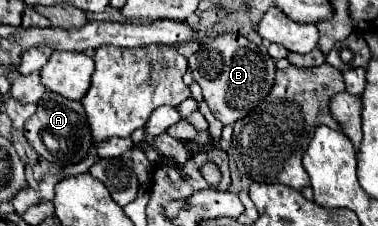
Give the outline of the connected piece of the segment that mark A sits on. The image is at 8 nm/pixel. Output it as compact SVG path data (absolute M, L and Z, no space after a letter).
M49 90L39 100L37 112L27 120L25 138L43 160L49 160L59 166L69 166L85 160L85 156L93 146L93 136L91 136L91 128L89 128L83 104L77 100L63 98Z

